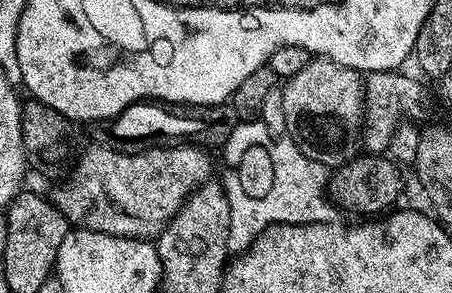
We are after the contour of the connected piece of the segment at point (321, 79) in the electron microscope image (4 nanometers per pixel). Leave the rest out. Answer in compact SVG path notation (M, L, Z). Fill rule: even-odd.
M312 58L309 59L306 66L302 66L302 70L298 70L298 74L289 76L283 81L282 89L282 111L285 115L287 139L292 140L298 146L298 150L302 150L302 154L306 154L306 158L310 158L314 162L322 162L328 169L335 170L357 155L358 149L356 149L356 144L354 141L348 140L348 135L350 135L351 132L359 133L364 122L364 81L361 73L357 72L355 68L347 68L333 60Z

